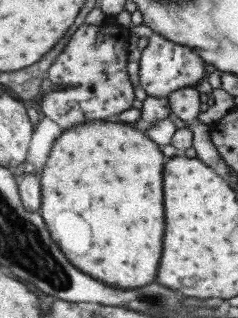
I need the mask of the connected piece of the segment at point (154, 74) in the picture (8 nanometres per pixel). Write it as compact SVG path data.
M152 34L139 60L139 85L152 97L168 97L180 88L195 87L206 75L203 59L188 46L181 46L160 34Z

